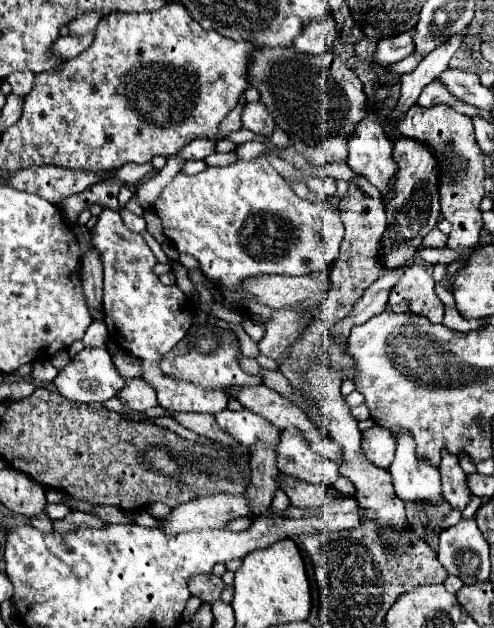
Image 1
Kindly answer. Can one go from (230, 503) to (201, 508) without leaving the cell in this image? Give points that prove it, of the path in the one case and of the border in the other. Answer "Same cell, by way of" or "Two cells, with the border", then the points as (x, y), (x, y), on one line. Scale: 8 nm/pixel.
Same cell, by way of (215, 504)

